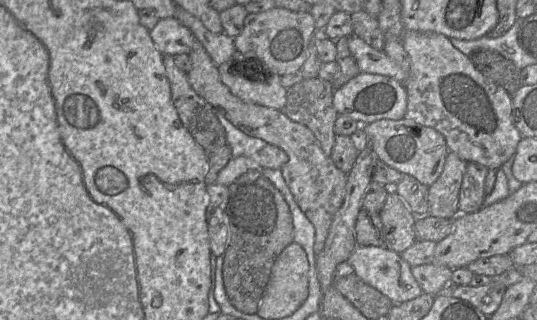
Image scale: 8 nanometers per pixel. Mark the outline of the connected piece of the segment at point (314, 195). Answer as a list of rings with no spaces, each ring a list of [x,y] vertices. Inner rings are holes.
[[[197,38],[188,55],[191,59],[188,79],[196,93],[217,111],[221,111],[239,130],[275,145],[287,154],[288,160],[281,172],[295,202],[315,227],[314,251],[318,254],[324,247],[333,217],[343,204],[347,174],[335,165],[330,156],[325,155],[319,141],[308,127],[291,120],[283,110],[250,103],[235,96],[222,82],[219,67]]]

